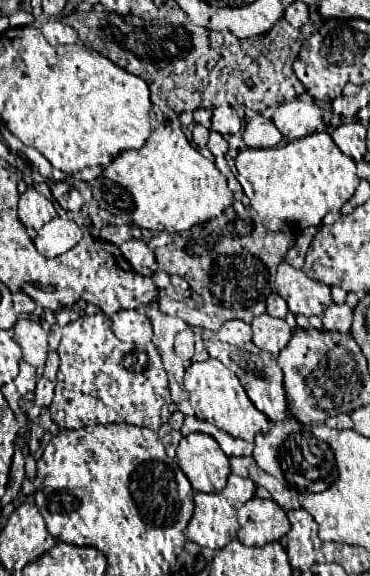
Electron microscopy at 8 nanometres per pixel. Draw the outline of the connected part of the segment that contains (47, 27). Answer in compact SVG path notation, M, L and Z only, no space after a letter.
M48 20L42 24L42 34L44 38L52 44L52 46L58 46L58 44L72 44L72 42L78 42L78 36L72 28L64 26L62 22L58 20Z

